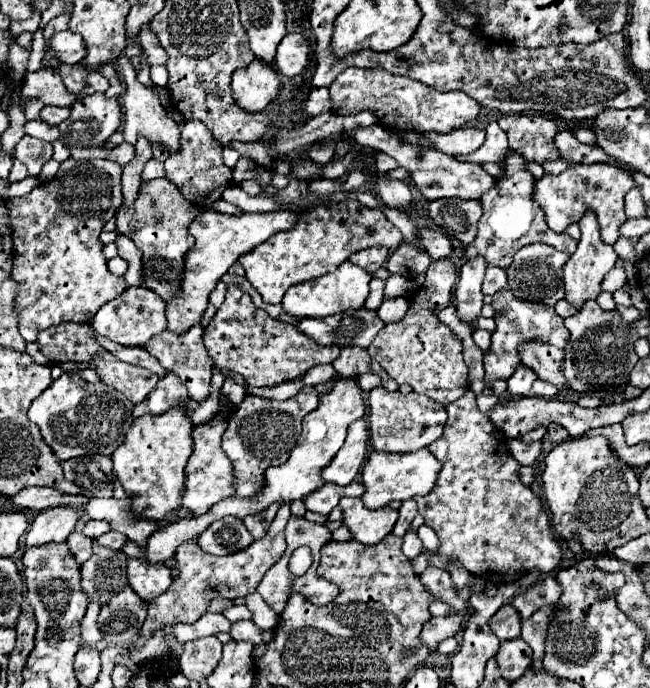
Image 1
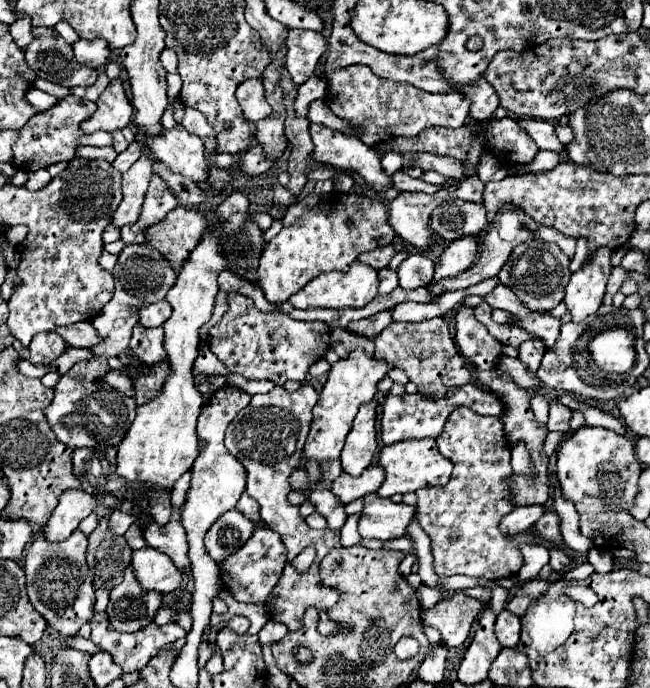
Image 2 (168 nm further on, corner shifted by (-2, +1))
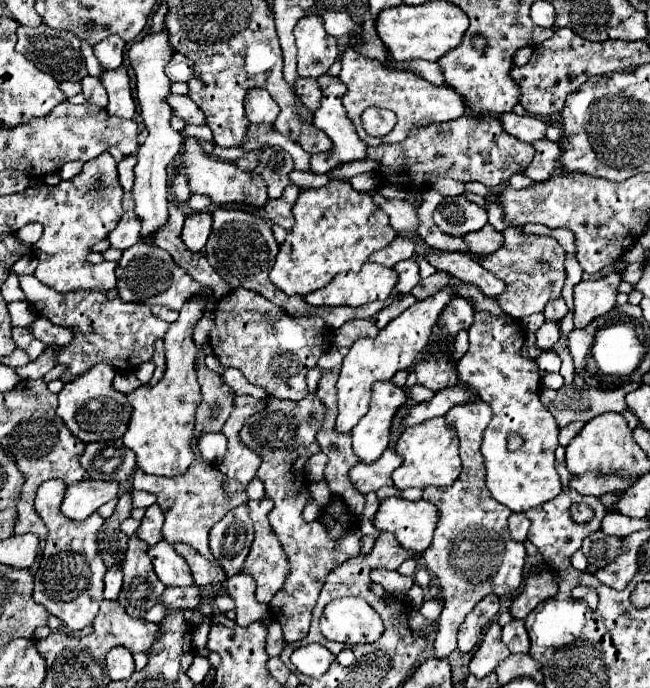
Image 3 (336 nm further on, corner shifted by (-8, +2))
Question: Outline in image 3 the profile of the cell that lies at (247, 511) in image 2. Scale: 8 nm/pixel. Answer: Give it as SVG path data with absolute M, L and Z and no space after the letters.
M252 478L252 480L250 480L250 484L246 486L246 492L248 492L250 500L264 498L264 484L262 484L258 478Z

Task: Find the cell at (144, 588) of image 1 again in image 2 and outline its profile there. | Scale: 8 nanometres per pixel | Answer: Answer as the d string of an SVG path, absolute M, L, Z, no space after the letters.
M142 547L132 553L132 569L140 587L146 591L170 593L182 581L182 573L172 565L170 557L152 547Z

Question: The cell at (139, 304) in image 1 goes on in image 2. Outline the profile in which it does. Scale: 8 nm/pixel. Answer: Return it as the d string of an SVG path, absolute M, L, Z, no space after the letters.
M156 301L156 303L148 305L148 307L138 309L138 323L142 327L152 329L152 327L164 325L164 321L168 321L170 313L172 313L172 307L170 307L168 301Z

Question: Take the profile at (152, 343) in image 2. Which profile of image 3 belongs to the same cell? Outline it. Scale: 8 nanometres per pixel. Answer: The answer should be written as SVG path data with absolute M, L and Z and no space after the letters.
M20 276L20 286L28 296L28 302L36 308L40 316L48 318L56 326L64 326L74 332L72 342L68 342L66 346L58 346L54 358L56 364L66 368L60 378L64 384L86 374L94 364L100 362L106 362L120 372L136 370L140 364L152 360L156 338L162 338L168 330L168 322L152 316L146 304L122 302L118 288L108 292L76 290L62 294L52 288L46 288L36 278L26 280L26 276Z

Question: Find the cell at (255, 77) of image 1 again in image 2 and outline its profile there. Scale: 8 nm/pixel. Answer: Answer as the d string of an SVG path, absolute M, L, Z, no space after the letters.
M246 79L238 85L236 89L236 99L244 111L244 117L248 121L260 121L264 117L268 117L268 113L272 113L270 105L266 103L264 97L264 85L260 79Z

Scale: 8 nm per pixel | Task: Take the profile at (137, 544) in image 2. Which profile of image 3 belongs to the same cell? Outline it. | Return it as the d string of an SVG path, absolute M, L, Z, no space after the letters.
M158 504L150 506L146 510L146 516L142 518L142 526L138 528L136 536L144 542L148 542L150 546L158 544L162 540L162 524L164 524L164 516L162 510L158 508Z

